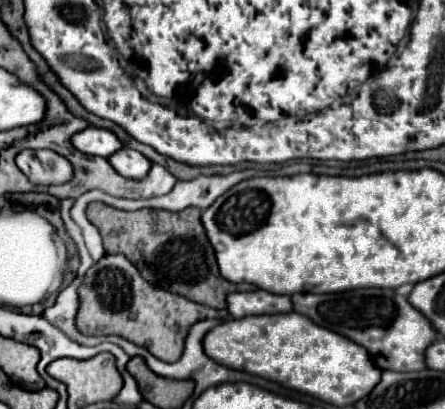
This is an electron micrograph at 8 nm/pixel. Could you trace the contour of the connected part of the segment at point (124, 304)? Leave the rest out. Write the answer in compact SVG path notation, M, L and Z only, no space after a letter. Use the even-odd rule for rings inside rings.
M104 255L94 267L86 271L84 283L78 289L80 309L76 327L86 335L120 335L136 345L146 347L162 361L174 363L182 357L184 341L194 323L202 319L224 321L226 309L212 309L194 303L178 293L170 293L162 287L148 283L140 271L122 255Z

